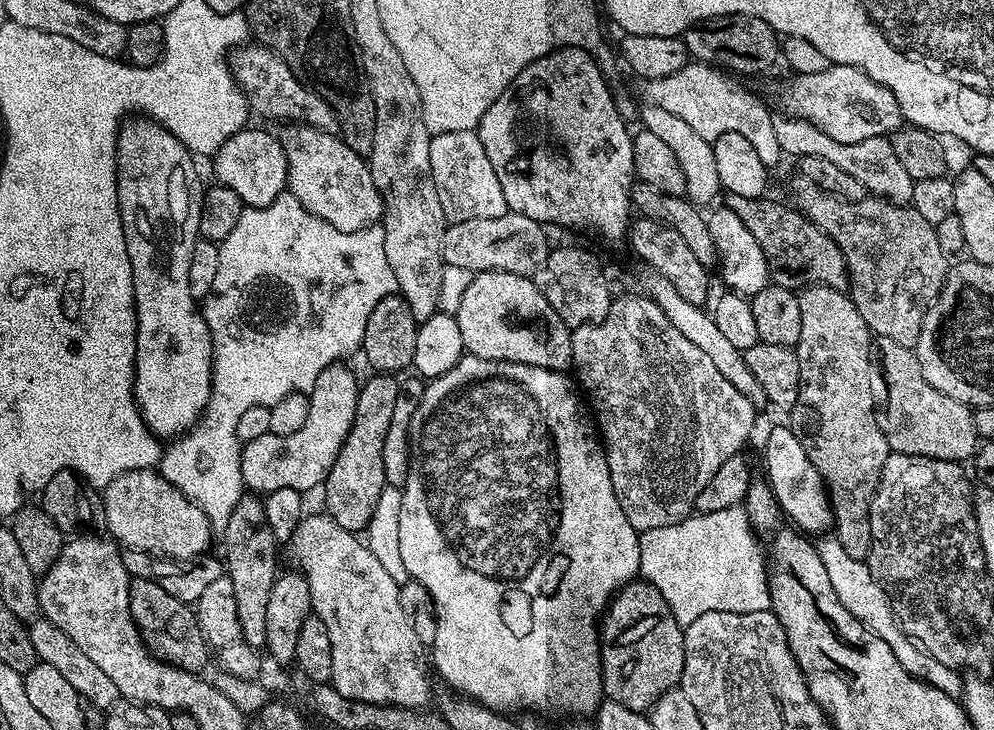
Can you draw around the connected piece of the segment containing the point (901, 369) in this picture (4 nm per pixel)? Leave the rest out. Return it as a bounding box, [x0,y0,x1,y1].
[878,337,978,461]

